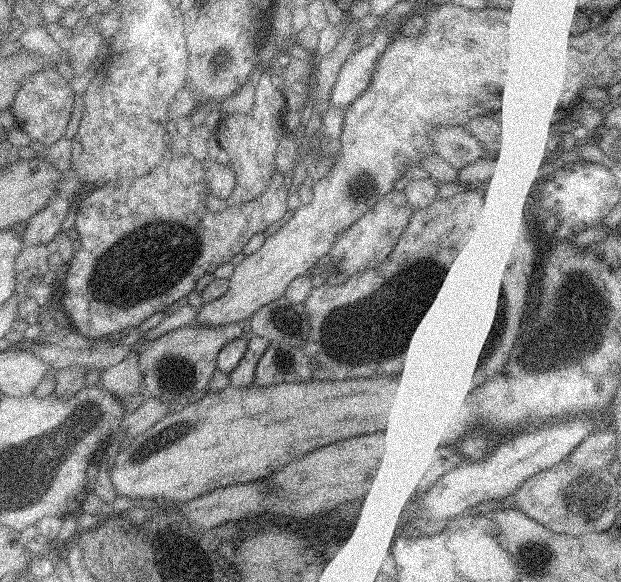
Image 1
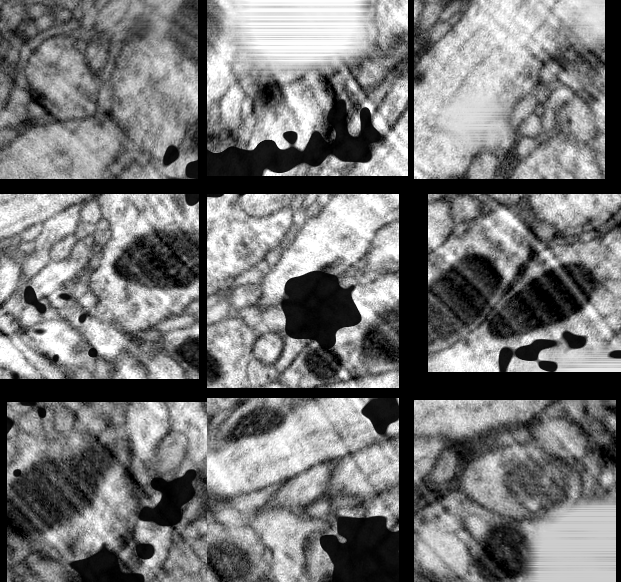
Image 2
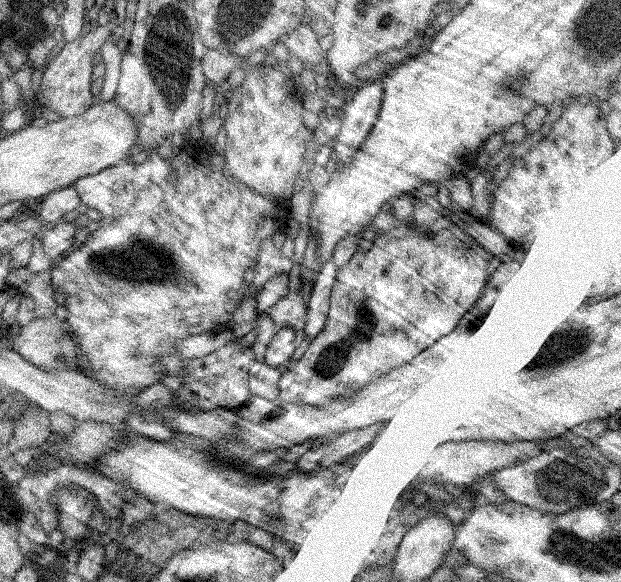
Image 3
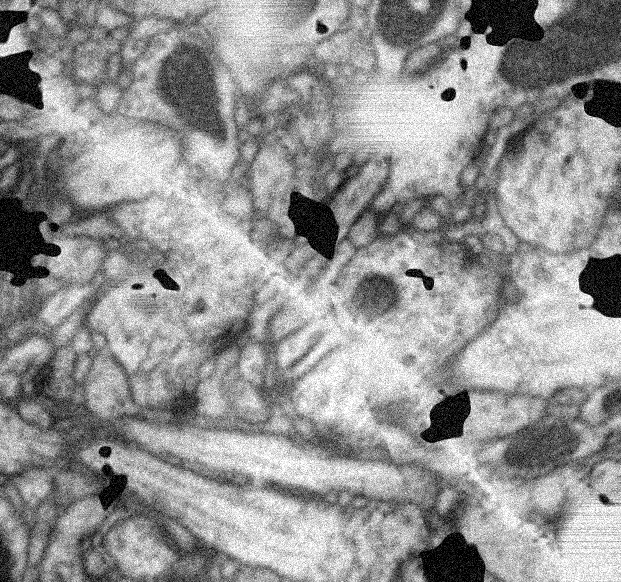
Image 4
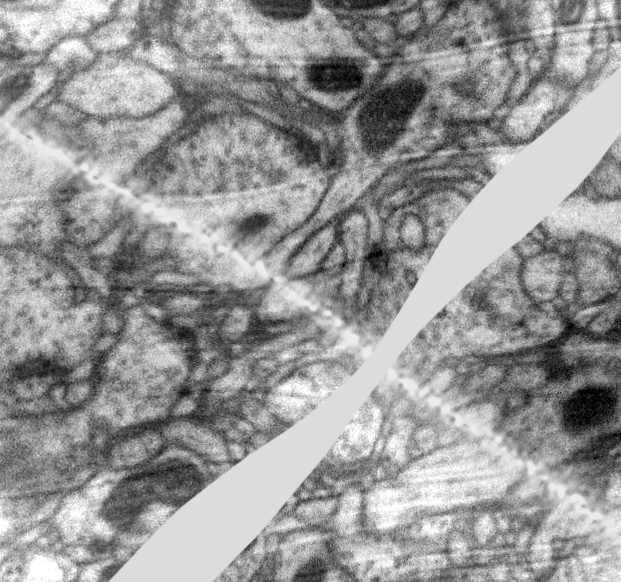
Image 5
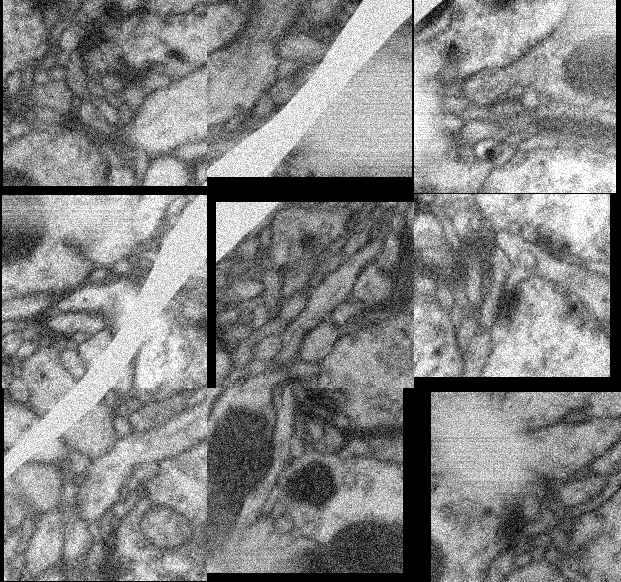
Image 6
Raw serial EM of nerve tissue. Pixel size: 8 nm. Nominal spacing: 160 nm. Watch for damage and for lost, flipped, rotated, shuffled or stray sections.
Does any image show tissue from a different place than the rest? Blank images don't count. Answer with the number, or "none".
none

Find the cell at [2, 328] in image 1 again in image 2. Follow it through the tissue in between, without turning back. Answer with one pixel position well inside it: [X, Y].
[57, 274]

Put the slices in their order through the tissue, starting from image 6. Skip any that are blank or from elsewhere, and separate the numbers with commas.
6, 5, 4, 3, 2, 1

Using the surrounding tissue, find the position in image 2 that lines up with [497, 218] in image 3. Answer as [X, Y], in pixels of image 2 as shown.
[535, 208]

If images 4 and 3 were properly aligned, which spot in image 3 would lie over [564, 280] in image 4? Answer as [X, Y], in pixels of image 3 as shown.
[597, 328]

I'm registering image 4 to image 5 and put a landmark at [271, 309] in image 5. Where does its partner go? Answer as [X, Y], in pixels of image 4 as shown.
[347, 235]

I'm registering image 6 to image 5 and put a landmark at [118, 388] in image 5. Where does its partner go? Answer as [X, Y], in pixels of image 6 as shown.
[484, 141]

